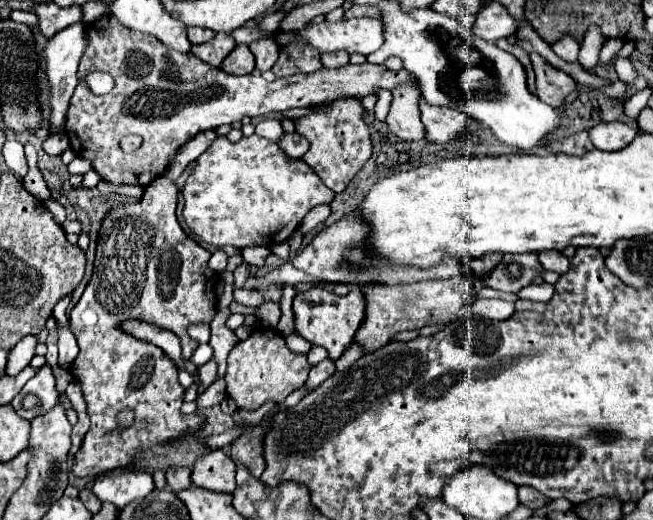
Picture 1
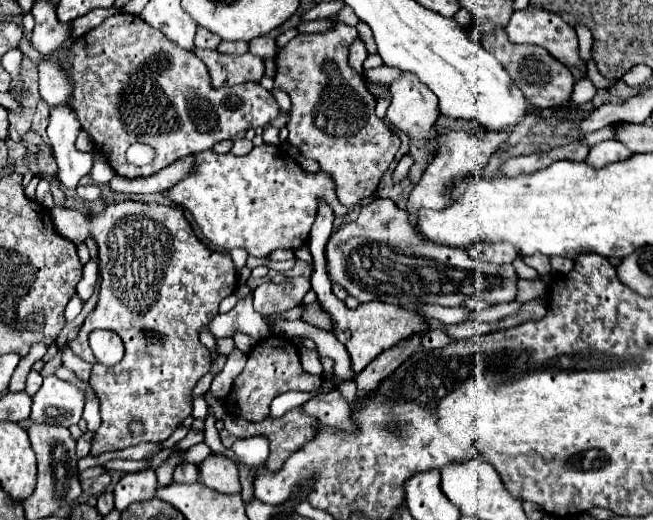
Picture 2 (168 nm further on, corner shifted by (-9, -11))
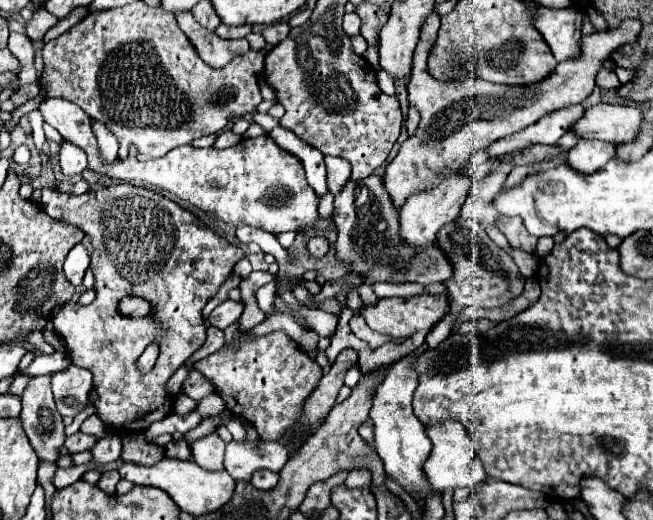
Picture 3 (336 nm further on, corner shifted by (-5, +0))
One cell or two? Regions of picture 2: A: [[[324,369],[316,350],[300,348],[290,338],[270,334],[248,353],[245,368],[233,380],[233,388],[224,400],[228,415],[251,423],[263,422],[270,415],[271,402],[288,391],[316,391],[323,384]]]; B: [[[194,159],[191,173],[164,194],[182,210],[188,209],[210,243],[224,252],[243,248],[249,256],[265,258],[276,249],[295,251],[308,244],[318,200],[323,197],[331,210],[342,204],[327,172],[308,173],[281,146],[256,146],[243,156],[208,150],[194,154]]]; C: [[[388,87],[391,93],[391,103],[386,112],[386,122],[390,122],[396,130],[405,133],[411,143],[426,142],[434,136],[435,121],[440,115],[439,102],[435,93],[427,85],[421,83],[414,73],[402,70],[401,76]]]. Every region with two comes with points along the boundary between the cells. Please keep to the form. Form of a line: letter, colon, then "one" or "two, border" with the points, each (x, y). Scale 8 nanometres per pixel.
A: two, border (300, 348), (299, 359), (302, 368), (307, 372), (321, 376)
B: one
C: one

